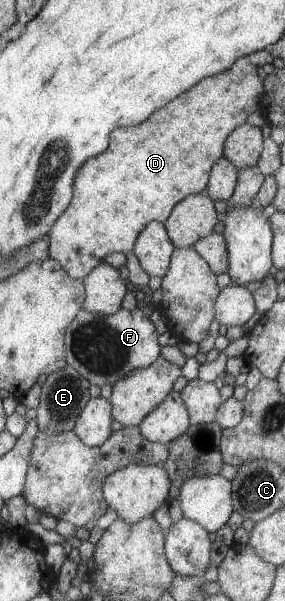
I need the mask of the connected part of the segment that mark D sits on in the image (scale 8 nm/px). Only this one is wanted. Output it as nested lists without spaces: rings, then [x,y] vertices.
[[[244,56],[236,61],[228,71],[224,71],[224,73],[220,73],[220,75],[215,75],[211,78],[204,78],[202,82],[198,82],[194,87],[191,87],[190,90],[185,91],[183,94],[180,94],[178,98],[168,102],[168,107],[162,106],[160,111],[156,111],[156,115],[152,115],[152,119],[148,119],[148,121],[144,121],[144,123],[140,123],[140,125],[136,125],[136,127],[119,127],[113,130],[106,151],[103,151],[102,154],[97,155],[95,158],[88,159],[88,161],[80,167],[78,173],[76,173],[70,205],[68,205],[64,213],[54,222],[50,233],[48,233],[49,257],[60,263],[67,270],[68,275],[73,276],[76,280],[82,281],[82,279],[86,278],[87,275],[102,262],[102,259],[104,259],[106,255],[116,252],[124,252],[126,254],[134,249],[139,234],[142,233],[148,223],[164,223],[170,217],[174,207],[182,202],[184,198],[202,193],[202,189],[204,189],[206,183],[208,183],[208,173],[210,173],[212,167],[222,159],[223,151],[226,149],[227,138],[234,133],[236,127],[244,125],[244,121],[246,121],[246,117],[250,115],[250,111],[256,111],[256,109],[258,109],[258,101],[262,101],[260,97],[263,97],[262,91],[264,91],[264,89],[262,89],[262,81],[258,79],[256,69],[248,63],[248,56]]]

